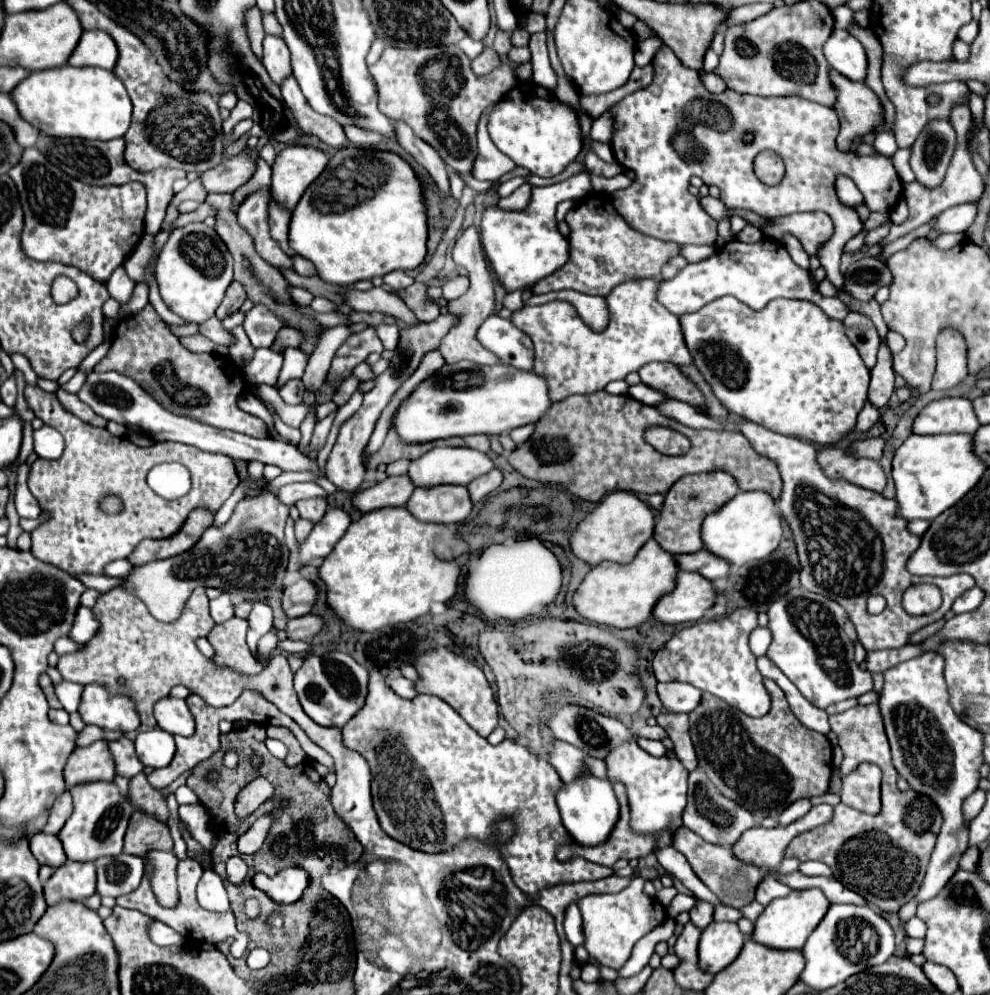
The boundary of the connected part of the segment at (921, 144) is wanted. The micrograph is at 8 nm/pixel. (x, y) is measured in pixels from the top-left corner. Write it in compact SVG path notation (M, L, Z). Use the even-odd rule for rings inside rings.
M930 121L912 145L910 167L916 173L916 181L926 189L940 187L954 153L954 145L956 133L952 133L950 121Z

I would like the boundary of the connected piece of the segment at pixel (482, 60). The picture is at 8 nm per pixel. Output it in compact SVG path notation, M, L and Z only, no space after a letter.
M484 49L484 53L482 55L478 55L476 59L472 59L472 71L476 73L476 75L488 75L488 73L492 73L496 67L500 67L500 57L498 57L498 53L494 51L494 49Z

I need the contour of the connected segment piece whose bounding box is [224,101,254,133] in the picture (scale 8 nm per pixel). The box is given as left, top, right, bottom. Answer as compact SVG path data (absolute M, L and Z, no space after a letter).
M238 101L236 107L232 109L230 117L224 121L224 133L230 133L238 121L252 117L252 113L254 113L254 109L252 109L250 103L246 103L246 101Z

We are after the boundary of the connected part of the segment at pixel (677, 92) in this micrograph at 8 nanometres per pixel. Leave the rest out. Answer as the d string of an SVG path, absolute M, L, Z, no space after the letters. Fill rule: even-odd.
M662 47L654 57L654 81L652 85L634 91L632 95L624 97L620 103L612 105L608 109L614 117L614 129L610 147L614 151L616 161L632 169L636 173L636 181L628 189L620 189L612 195L612 203L616 205L616 211L632 225L636 231L664 239L664 241L676 241L676 243L692 243L692 245L714 245L717 240L717 221L713 220L701 207L698 200L689 192L690 177L700 177L706 185L716 185L720 189L720 201L728 207L744 207L748 211L754 211L762 217L780 217L800 211L824 211L834 221L834 235L818 247L818 259L826 267L826 277L842 289L842 275L838 271L840 267L840 255L846 241L850 241L856 233L862 231L860 217L854 209L848 209L836 193L836 177L846 175L850 177L856 187L862 191L866 199L866 207L870 211L890 213L896 203L902 197L902 181L898 173L894 171L894 165L888 157L875 155L856 155L856 149L862 143L862 137L856 137L852 141L850 151L842 153L836 149L836 137L838 137L838 117L832 109L806 101L800 97L756 97L756 95L740 95L732 89L726 89L720 95L708 93L704 85L698 83L698 73L686 69L680 65L678 57L672 53L670 47ZM752 133L754 139L750 143L744 143L744 135ZM760 151L774 151L782 157L786 165L786 175L778 185L764 185L754 169L752 163Z

